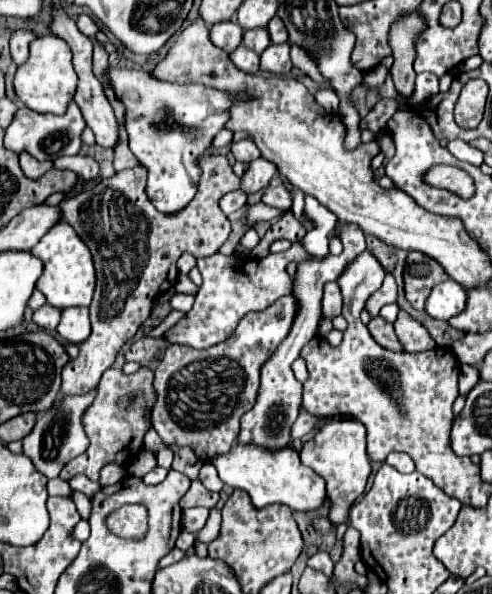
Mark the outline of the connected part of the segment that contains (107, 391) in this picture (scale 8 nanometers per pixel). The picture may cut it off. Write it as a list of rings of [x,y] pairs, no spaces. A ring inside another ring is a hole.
[[[109,368],[109,370],[103,372],[99,388],[97,388],[97,396],[81,418],[85,434],[89,438],[89,448],[81,456],[77,456],[77,458],[73,458],[71,462],[65,464],[65,468],[61,470],[63,480],[69,480],[75,474],[85,474],[89,480],[97,482],[99,480],[99,470],[109,462],[121,460],[119,456],[129,452],[129,444],[131,444],[133,438],[135,438],[135,454],[139,452],[139,448],[143,446],[143,436],[149,428],[149,422],[143,418],[143,410],[139,408],[141,406],[139,400],[141,400],[141,388],[143,388],[149,394],[149,408],[153,406],[155,392],[151,388],[151,380],[153,380],[153,370],[149,370],[149,368],[139,368],[139,372],[135,376],[123,376],[123,372],[115,370],[115,368]],[[127,394],[133,394],[133,406],[123,410],[119,406],[119,400]]]

